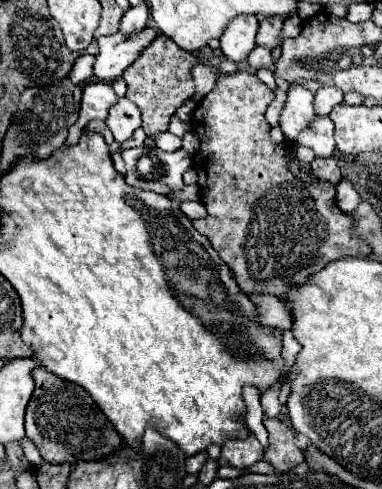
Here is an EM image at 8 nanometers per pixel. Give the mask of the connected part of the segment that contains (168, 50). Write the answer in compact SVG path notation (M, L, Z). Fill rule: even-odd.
M159 35L136 60L134 67L124 71L124 81L130 85L130 101L134 101L142 111L142 129L146 135L168 131L168 119L194 95L192 67L198 63L198 55L180 49L172 39Z

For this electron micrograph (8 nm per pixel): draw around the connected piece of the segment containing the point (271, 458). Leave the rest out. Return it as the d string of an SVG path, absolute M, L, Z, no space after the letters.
M264 419L268 429L268 447L264 449L262 461L274 465L276 471L288 471L288 461L302 463L304 455L294 443L294 431L278 419Z

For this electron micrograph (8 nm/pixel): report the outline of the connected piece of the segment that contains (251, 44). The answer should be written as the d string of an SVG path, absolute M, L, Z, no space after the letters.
M252 15L236 17L230 21L220 40L220 48L227 59L242 63L248 53L256 47L256 33L258 33L258 19Z

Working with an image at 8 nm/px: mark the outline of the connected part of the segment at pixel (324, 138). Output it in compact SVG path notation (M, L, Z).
M316 115L316 121L312 121L312 125L304 129L304 133L300 133L298 145L312 147L316 157L332 157L336 141L334 141L334 123L330 121L330 117Z

